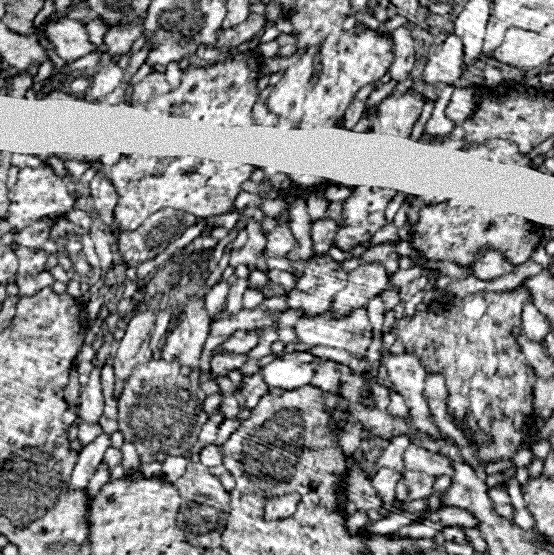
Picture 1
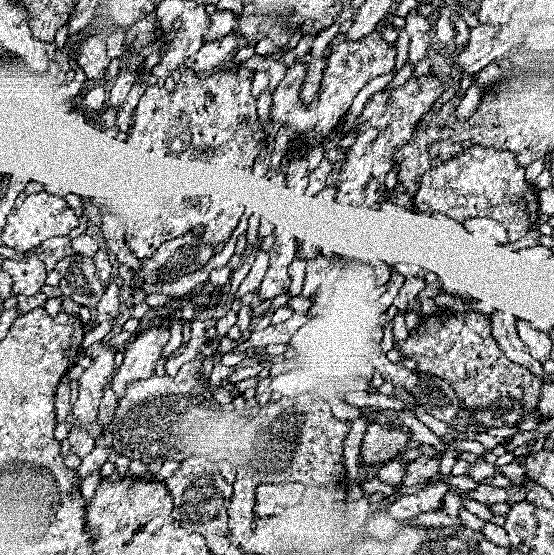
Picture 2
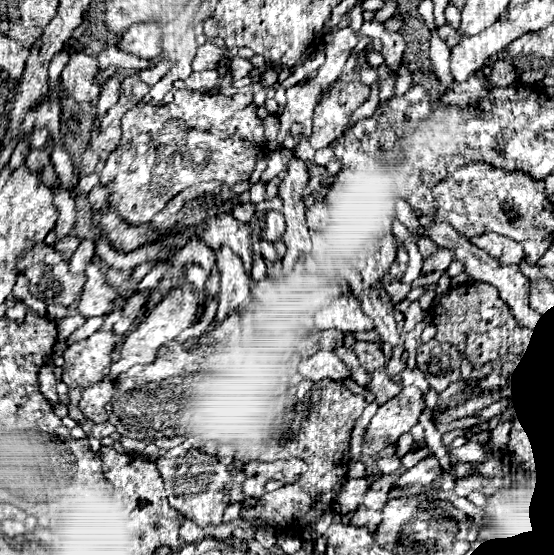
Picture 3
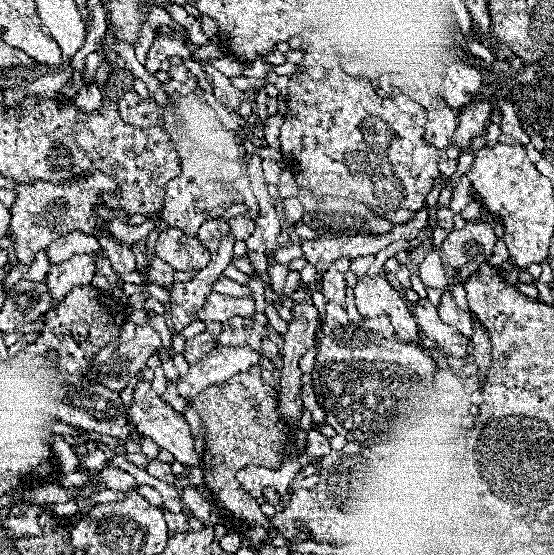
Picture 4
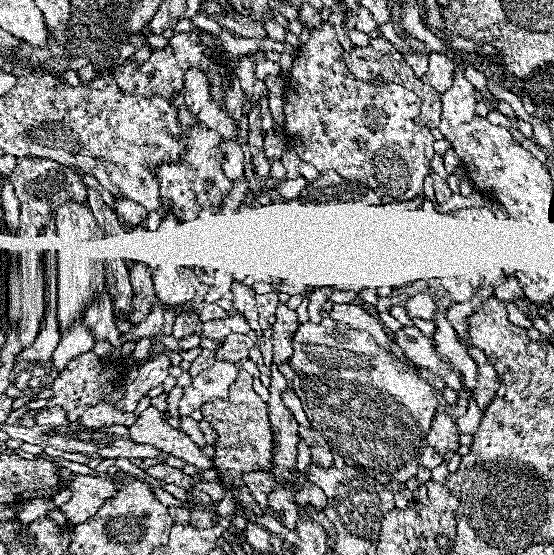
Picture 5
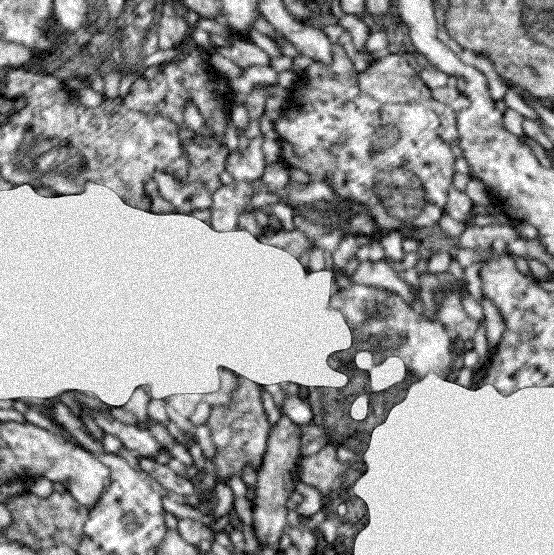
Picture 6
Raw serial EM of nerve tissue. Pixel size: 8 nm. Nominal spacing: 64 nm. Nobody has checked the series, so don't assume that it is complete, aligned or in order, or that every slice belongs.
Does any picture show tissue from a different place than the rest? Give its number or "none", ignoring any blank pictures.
none

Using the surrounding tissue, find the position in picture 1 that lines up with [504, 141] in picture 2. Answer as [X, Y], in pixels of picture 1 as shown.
[503, 133]

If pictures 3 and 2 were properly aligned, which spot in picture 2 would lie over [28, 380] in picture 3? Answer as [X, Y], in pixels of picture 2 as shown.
[46, 386]

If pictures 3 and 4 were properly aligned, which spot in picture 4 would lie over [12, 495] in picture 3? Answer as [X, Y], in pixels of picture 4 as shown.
[547, 493]

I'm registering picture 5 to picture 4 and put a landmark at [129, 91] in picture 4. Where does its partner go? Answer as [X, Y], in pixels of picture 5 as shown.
[128, 66]

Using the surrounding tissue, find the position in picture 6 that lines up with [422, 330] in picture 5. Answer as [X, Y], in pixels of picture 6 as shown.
[445, 289]

